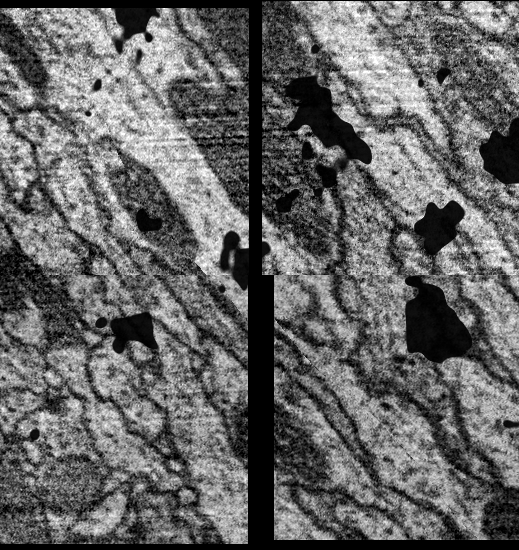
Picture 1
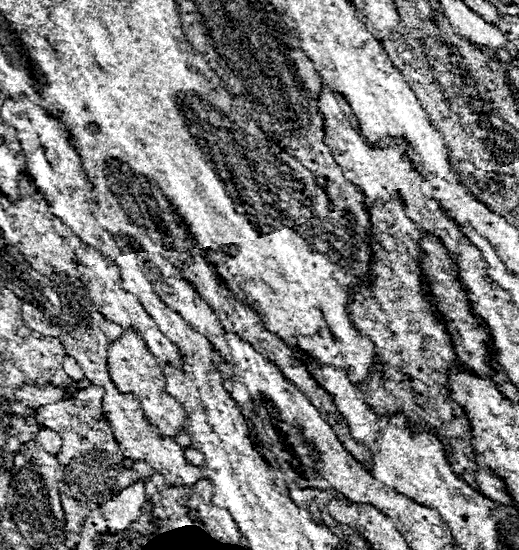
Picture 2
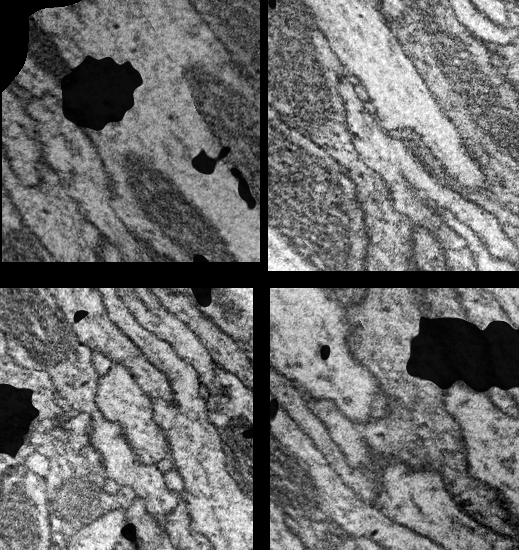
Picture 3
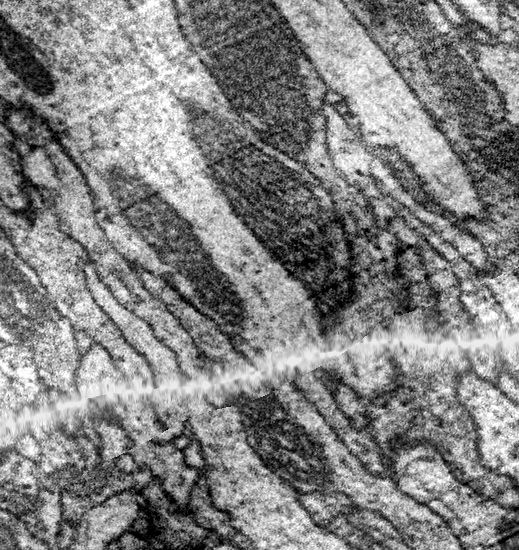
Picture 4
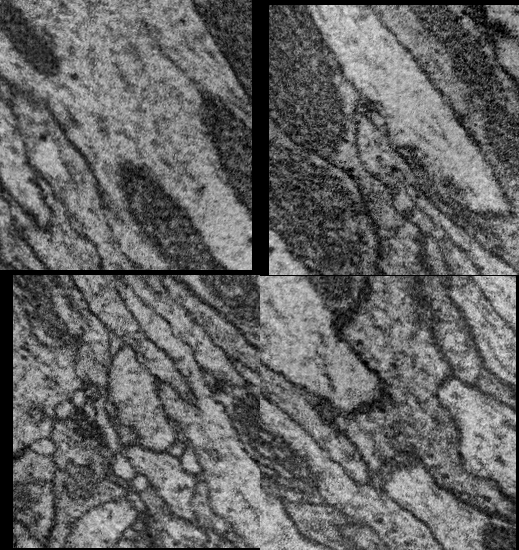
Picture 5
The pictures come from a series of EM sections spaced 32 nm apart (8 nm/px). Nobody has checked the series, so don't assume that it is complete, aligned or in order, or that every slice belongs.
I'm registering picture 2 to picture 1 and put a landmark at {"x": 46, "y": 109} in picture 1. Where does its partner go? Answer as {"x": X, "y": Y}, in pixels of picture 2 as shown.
{"x": 32, "y": 94}

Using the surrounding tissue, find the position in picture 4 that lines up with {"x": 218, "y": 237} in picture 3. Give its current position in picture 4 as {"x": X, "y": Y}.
{"x": 192, "y": 234}

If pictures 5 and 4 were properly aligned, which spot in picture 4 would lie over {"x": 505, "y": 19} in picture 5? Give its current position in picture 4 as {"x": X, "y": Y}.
{"x": 480, "y": 20}

